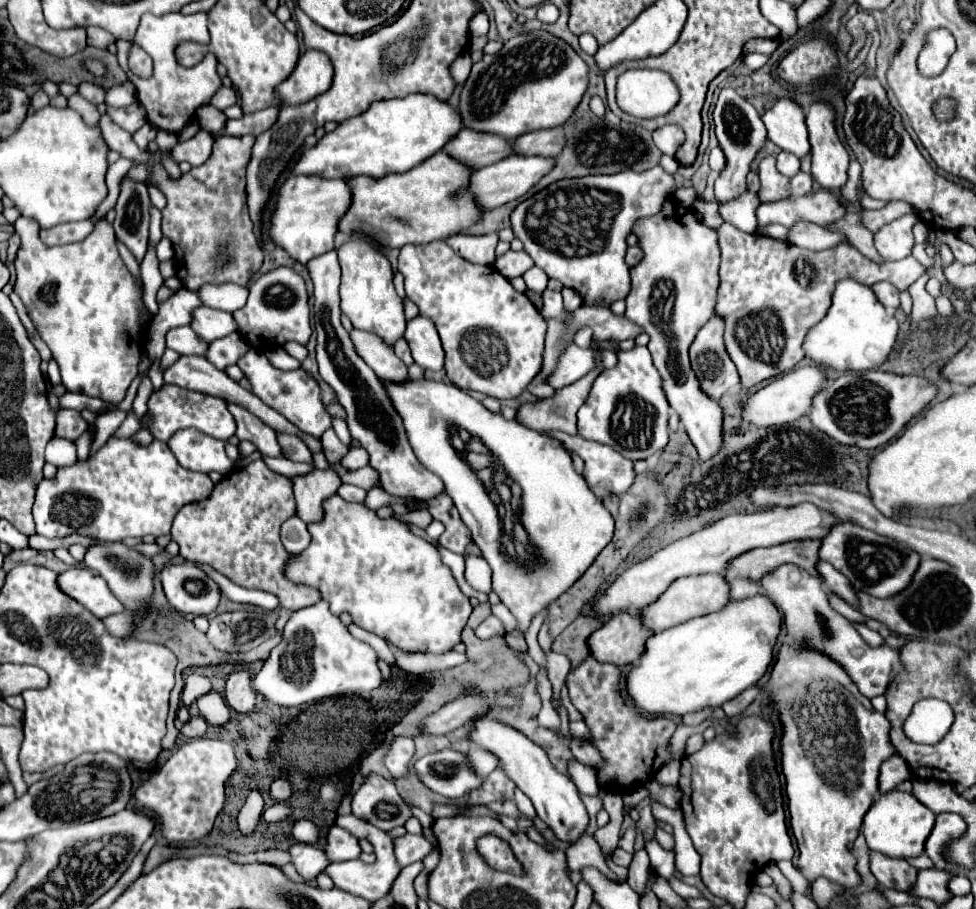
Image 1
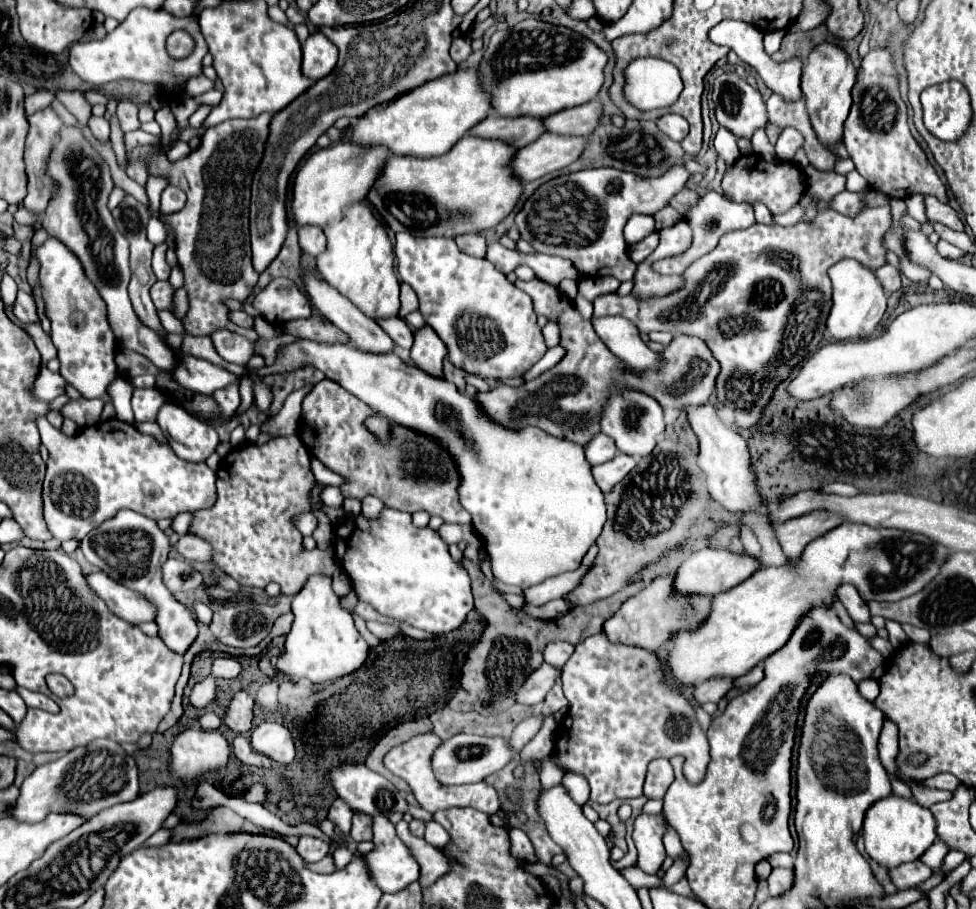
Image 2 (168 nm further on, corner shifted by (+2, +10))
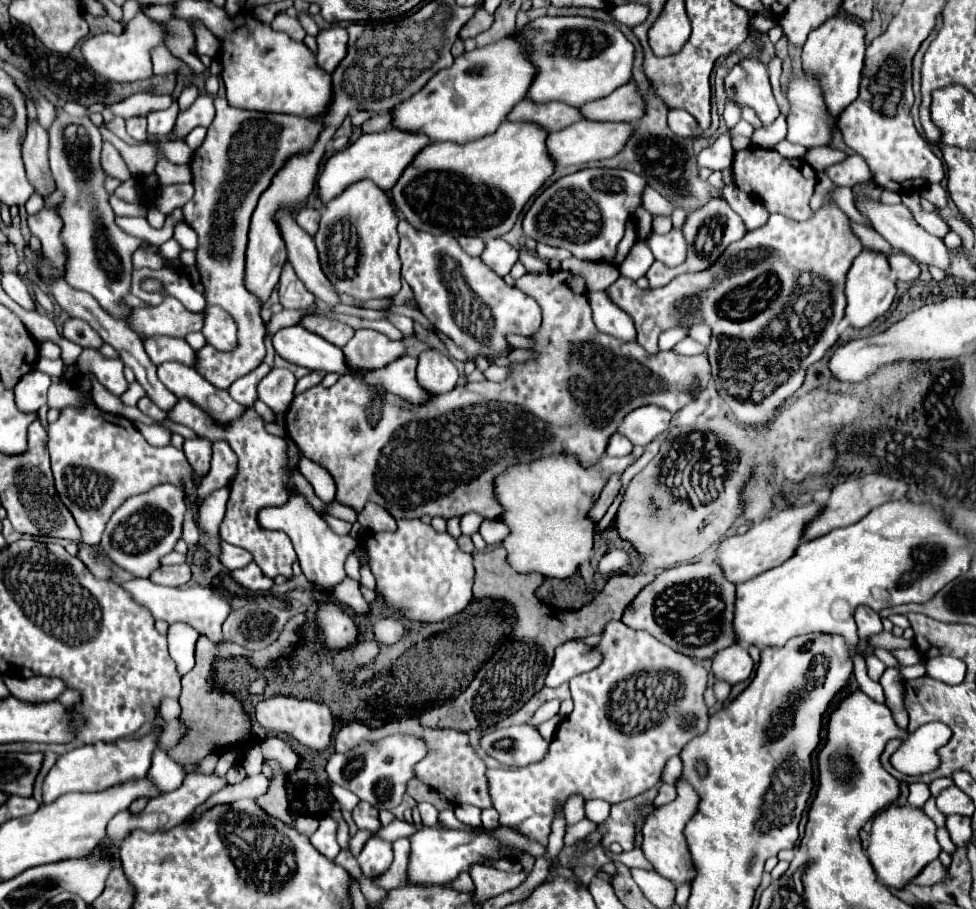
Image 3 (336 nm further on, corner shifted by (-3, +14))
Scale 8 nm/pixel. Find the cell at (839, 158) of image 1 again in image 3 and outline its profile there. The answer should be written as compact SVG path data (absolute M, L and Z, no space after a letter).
M846 14L830 18L808 34L808 40L802 48L802 66L810 78L818 82L824 94L826 108L832 118L838 120L842 110L858 98L858 86L862 80L862 60L864 60L864 28L858 20L848 18Z

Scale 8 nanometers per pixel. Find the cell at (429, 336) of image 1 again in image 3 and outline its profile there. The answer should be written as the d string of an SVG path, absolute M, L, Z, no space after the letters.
M424 350L418 356L418 374L420 386L432 396L450 392L458 382L458 370L450 358L438 350Z

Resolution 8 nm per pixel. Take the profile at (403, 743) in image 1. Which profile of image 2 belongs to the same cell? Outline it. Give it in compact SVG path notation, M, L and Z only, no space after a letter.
M437 734L415 736L409 742L391 748L385 754L383 764L387 770L401 776L411 786L419 806L429 812L437 812L437 810L445 810L445 808L453 808L453 806L469 806L469 808L481 810L485 814L495 814L501 808L501 802L499 802L497 790L493 786L489 786L487 782L475 782L475 784L463 784L463 786L443 786L435 778L433 768L431 768L431 758L433 758L433 752L437 750L437 746L441 746L441 742L443 740Z

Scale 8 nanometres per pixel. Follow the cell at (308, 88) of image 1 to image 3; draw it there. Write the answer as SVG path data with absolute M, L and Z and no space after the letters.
M332 26L328 30L322 30L316 36L316 42L318 42L318 52L316 52L318 66L326 72L334 72L338 62L346 56L346 42L348 42L346 28Z

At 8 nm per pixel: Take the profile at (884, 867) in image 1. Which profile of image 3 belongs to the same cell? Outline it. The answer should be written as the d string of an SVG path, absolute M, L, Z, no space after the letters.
M934 860L934 862L930 862L912 882L914 884L920 884L920 886L932 886L932 884L936 884L936 882L940 882L940 880L944 880L948 876L948 872L944 870L944 866L940 864L940 860Z

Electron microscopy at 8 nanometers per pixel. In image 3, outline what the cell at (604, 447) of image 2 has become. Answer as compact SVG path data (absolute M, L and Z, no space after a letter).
M612 434L606 446L606 454L608 456L626 456L632 452L632 444L628 438L622 438L622 434Z

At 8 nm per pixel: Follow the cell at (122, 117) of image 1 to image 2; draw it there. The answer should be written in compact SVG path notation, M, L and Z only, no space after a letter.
M121 100L117 104L117 118L121 122L123 132L131 132L131 130L137 130L141 126L141 122L137 118L137 110L139 110L139 106L131 100Z

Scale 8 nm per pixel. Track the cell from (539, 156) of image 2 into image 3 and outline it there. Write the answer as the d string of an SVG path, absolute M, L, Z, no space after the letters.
M580 120L568 128L562 128L558 132L550 132L546 138L546 148L550 158L554 160L556 168L562 166L580 166L592 160L602 160L602 158L612 158L614 154L618 154L618 150L622 150L622 146L626 144L626 138L630 136L632 126L630 124L614 124L614 122L586 122Z

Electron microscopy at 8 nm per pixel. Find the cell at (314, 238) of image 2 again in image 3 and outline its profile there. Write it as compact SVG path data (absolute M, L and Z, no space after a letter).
M300 208L296 214L296 222L302 230L306 230L310 236L316 236L318 224L320 224L320 212L314 208Z

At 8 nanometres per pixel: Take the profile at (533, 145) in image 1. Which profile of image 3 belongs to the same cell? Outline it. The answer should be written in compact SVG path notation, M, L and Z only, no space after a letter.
M634 82L616 88L610 96L588 102L580 108L582 116L592 122L634 122L644 114L644 104Z

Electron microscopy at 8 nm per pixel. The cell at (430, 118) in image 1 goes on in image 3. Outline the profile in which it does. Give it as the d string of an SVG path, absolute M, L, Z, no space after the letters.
M502 38L492 46L464 52L450 68L436 72L420 92L390 112L390 128L424 134L430 142L466 144L492 134L506 120L512 106L526 98L532 78L534 66L530 66L524 48L510 38Z

